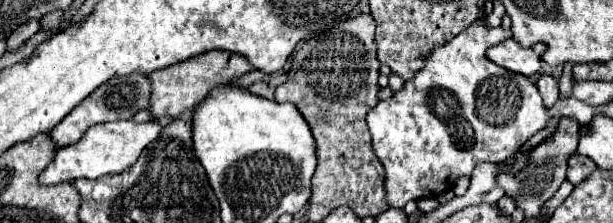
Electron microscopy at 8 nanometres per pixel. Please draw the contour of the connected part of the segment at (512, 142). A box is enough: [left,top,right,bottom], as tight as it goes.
[367,17,597,207]

